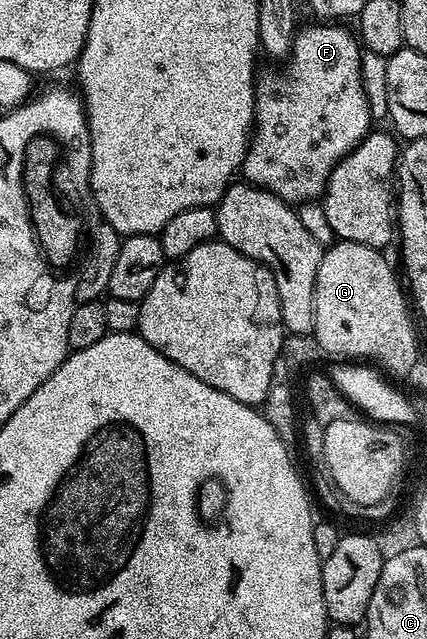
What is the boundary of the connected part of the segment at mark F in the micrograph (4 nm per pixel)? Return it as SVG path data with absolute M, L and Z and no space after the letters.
M317 23L313 28L300 27L296 31L284 72L276 76L267 72L258 77L255 85L255 122L241 167L241 176L246 183L255 184L292 206L315 202L322 197L327 190L329 174L337 162L358 146L373 124L363 89L360 41L343 28L333 28L329 25L332 23Z

